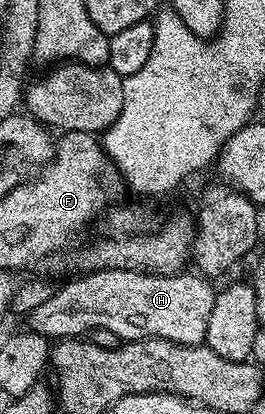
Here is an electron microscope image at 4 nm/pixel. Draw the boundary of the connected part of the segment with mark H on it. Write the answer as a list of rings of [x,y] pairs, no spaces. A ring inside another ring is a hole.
[[[100,268],[91,270],[86,273],[88,276],[79,276],[76,280],[71,280],[68,284],[63,284],[52,291],[49,298],[45,298],[45,302],[41,302],[41,306],[37,306],[37,310],[29,313],[30,331],[37,333],[39,336],[46,336],[52,341],[58,342],[64,338],[79,338],[89,333],[95,327],[98,329],[109,330],[119,336],[120,341],[144,340],[147,336],[153,338],[165,338],[169,342],[177,342],[178,344],[202,344],[206,341],[207,331],[209,330],[209,314],[213,314],[213,302],[215,301],[216,289],[211,288],[212,281],[204,278],[202,275],[187,276],[188,274],[180,274],[177,276],[152,276],[146,272],[131,272],[127,268]]]

